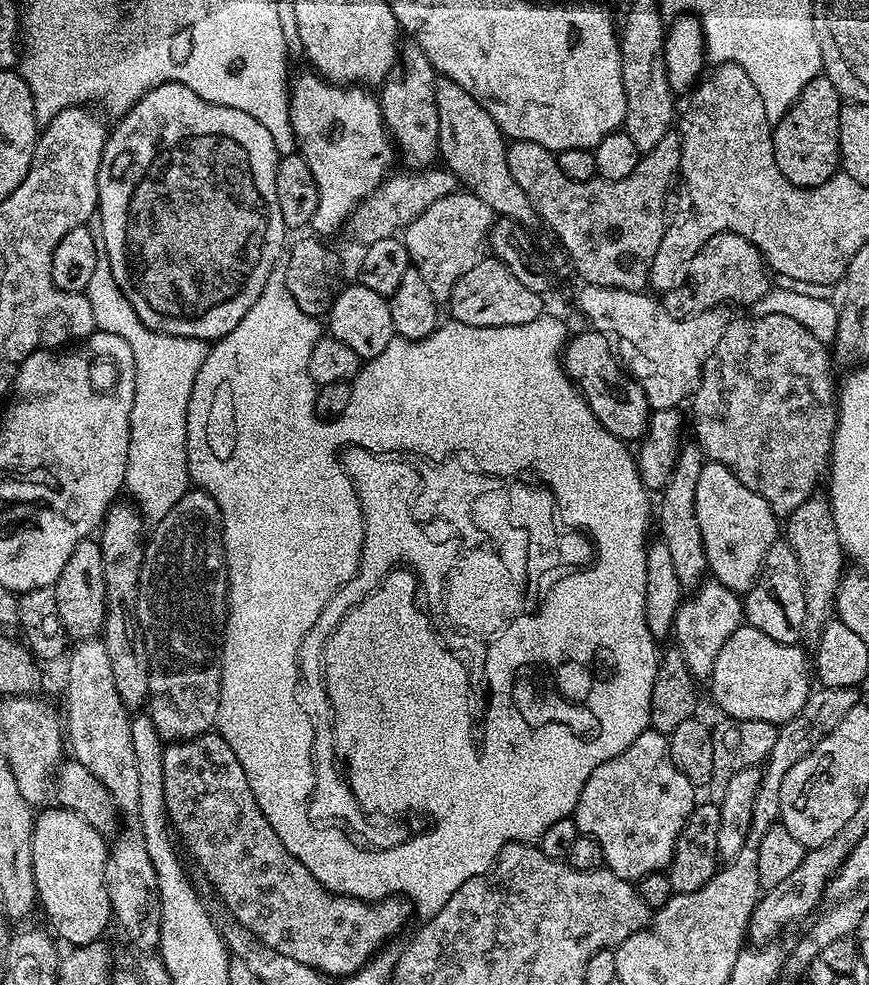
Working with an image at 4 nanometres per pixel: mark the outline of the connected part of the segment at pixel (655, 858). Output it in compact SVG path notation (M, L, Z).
M649 730L638 734L638 738L634 738L632 745L626 750L622 750L622 754L602 762L602 766L598 766L598 770L594 770L594 774L590 774L590 778L586 778L586 786L582 786L582 794L578 798L578 806L574 813L576 829L585 836L592 836L594 842L598 842L598 846L602 846L604 863L608 871L618 874L618 878L623 880L639 882L644 876L648 876L652 872L664 872L667 869L669 862L672 861L678 838L682 834L690 814L696 809L698 803L696 792L698 792L697 785L692 784L690 778L686 778L686 774L682 774L682 770L678 770L678 766L674 766L674 758L670 758L670 746L668 745L667 735L663 732Z

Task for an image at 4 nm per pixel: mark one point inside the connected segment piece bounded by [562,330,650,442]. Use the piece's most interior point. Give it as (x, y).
(615, 398)

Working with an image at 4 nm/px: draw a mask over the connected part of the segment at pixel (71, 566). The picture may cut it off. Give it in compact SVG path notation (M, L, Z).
M89 538L76 544L53 588L58 618L67 637L74 640L95 639L105 620L105 564L99 541Z

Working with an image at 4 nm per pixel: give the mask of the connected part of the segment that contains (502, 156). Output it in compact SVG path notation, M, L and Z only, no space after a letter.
M437 79L434 98L438 106L438 126L440 127L439 159L443 167L455 173L457 181L467 191L474 193L486 206L490 206L497 217L505 220L516 220L525 226L537 223L538 217L530 198L514 182L510 166L506 162L508 144L500 127L486 114L486 110L458 82Z

